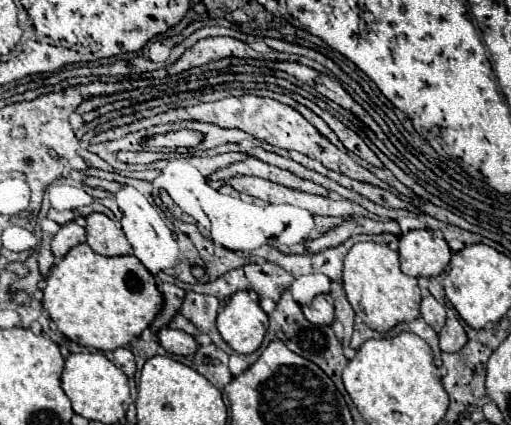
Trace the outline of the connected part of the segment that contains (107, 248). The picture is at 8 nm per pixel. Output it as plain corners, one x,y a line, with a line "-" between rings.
92,213
86,217
86,233
88,245
92,251
106,255
106,257
120,257
132,255
132,247
122,233
122,227
102,213

